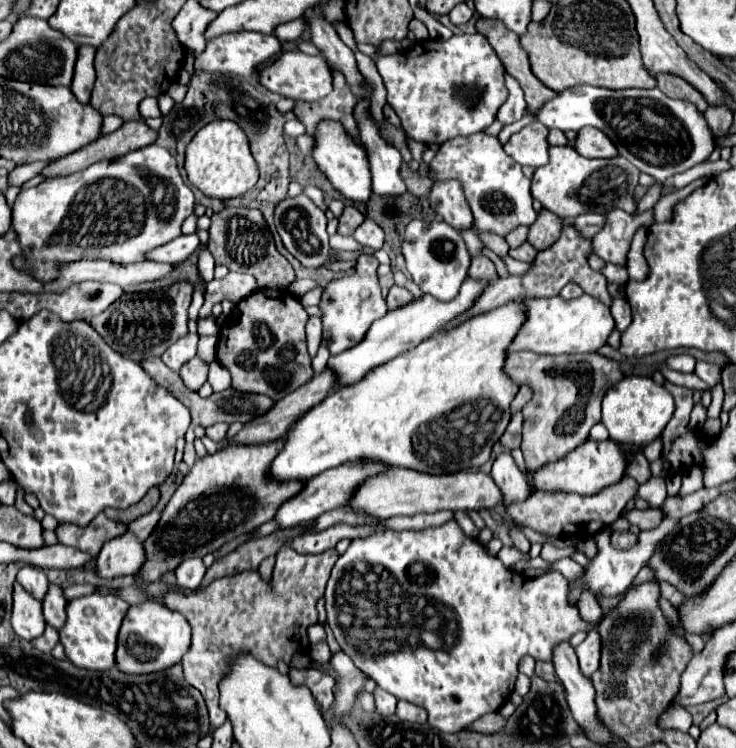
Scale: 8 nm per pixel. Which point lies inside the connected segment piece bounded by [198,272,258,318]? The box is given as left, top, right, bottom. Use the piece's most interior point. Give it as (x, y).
(235, 287)

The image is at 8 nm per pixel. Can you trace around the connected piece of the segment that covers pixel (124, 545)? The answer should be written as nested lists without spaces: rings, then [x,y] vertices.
[[[124,532],[118,538],[108,540],[96,558],[98,576],[118,578],[118,576],[136,576],[146,562],[144,544],[136,538],[134,532]]]

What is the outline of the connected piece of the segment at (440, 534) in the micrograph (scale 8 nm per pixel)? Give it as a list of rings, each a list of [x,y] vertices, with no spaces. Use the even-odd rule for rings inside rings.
[[[454,520],[442,526],[430,526],[424,530],[382,530],[366,538],[354,538],[348,550],[338,558],[336,566],[332,568],[332,576],[328,580],[324,600],[326,600],[326,612],[328,612],[328,626],[332,628],[340,648],[354,660],[354,664],[368,678],[372,678],[378,688],[394,694],[398,700],[408,700],[416,706],[422,706],[428,712],[428,724],[432,724],[432,728],[438,728],[442,732],[460,732],[466,726],[470,726],[474,720],[482,718],[484,714],[500,710],[500,706],[510,698],[514,690],[514,682],[518,676],[518,662],[522,656],[528,654],[536,660],[550,662],[552,648],[556,644],[568,642],[570,636],[580,630],[592,628],[580,618],[578,608],[568,604],[568,580],[562,574],[550,572],[538,578],[526,578],[510,568],[504,568],[504,564],[496,556],[486,554],[484,546],[478,540],[468,538]],[[382,628],[390,632],[388,638],[382,638]]]

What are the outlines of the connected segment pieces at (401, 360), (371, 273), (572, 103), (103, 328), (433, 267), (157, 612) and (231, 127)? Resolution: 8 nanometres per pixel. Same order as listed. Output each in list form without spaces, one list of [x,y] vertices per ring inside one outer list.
[[[514,298],[510,302],[506,302],[504,306],[498,306],[490,312],[482,312],[476,314],[468,320],[464,320],[462,324],[458,324],[456,328],[448,328],[446,332],[440,332],[440,336],[432,336],[428,340],[424,340],[424,344],[420,344],[418,348],[412,348],[400,356],[396,356],[394,360],[376,366],[374,370],[370,370],[360,382],[356,384],[348,384],[348,386],[340,386],[338,390],[334,390],[324,402],[320,402],[318,406],[314,406],[308,414],[304,414],[288,432],[286,436],[286,446],[284,450],[276,456],[276,460],[272,462],[270,474],[274,480],[286,482],[286,480],[310,480],[312,476],[328,470],[328,468],[336,468],[348,460],[362,460],[362,458],[376,458],[376,460],[384,460],[388,466],[404,466],[404,468],[416,468],[418,472],[428,472],[428,474],[452,474],[458,470],[474,470],[480,468],[486,460],[490,460],[490,450],[494,446],[494,442],[498,442],[512,418],[510,414],[510,402],[514,400],[514,396],[518,394],[520,386],[504,372],[504,362],[508,358],[508,346],[512,344],[512,340],[516,338],[518,330],[522,328],[522,324],[526,322],[526,298]]]
[[[364,254],[358,258],[356,274],[342,276],[340,280],[334,280],[334,282],[330,282],[328,288],[324,288],[322,302],[320,302],[320,310],[324,312],[324,318],[322,318],[324,336],[322,338],[328,342],[332,356],[356,346],[366,336],[372,322],[382,318],[388,312],[386,302],[380,294],[376,268],[378,268],[378,260]]]
[[[578,84],[558,92],[558,96],[548,100],[534,116],[548,130],[558,128],[566,132],[580,130],[584,126],[602,130],[616,144],[620,156],[658,182],[690,170],[692,166],[704,162],[714,150],[712,132],[704,116],[696,112],[696,106],[688,100],[672,100],[658,88],[608,90]]]
[[[176,282],[168,288],[156,292],[136,292],[122,294],[120,300],[108,306],[100,316],[92,318],[90,324],[108,340],[116,352],[132,358],[134,362],[142,362],[152,356],[162,356],[164,350],[174,344],[178,338],[188,334],[188,306],[192,300],[192,284]]]
[[[412,220],[406,226],[404,232],[404,242],[402,242],[402,254],[406,258],[406,268],[414,280],[414,284],[424,292],[432,294],[434,298],[446,302],[456,296],[460,290],[460,284],[468,276],[468,266],[470,266],[470,254],[468,248],[450,224],[442,220]]]
[[[146,600],[142,604],[130,606],[116,648],[116,668],[124,674],[152,674],[162,672],[174,664],[182,662],[182,656],[190,648],[190,624],[180,616],[180,612],[168,610],[154,600]]]
[[[214,120],[204,126],[186,148],[184,168],[192,186],[196,186],[204,196],[222,202],[242,196],[258,182],[258,166],[248,150],[248,138],[232,120]]]

